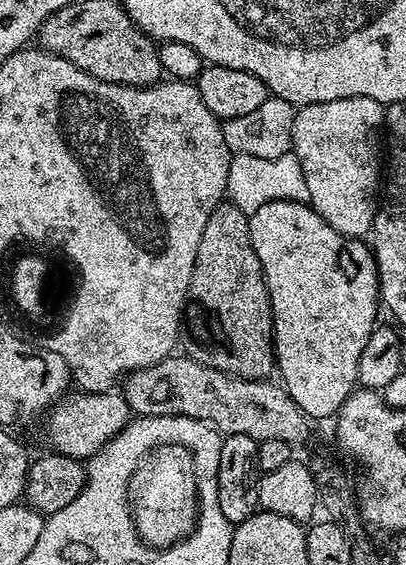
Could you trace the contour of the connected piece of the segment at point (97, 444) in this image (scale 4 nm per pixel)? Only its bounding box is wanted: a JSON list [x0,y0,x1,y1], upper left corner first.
[43,392,130,460]

